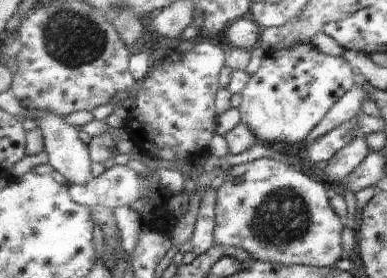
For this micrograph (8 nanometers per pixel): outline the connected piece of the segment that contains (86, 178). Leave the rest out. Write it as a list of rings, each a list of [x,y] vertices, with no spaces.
[[[31,111],[45,139],[48,164],[75,185],[90,183],[92,172],[91,149],[78,138],[79,127],[71,126],[54,112]]]

